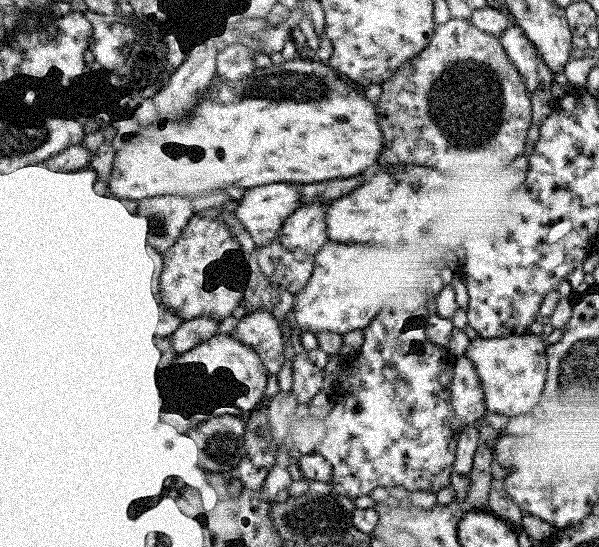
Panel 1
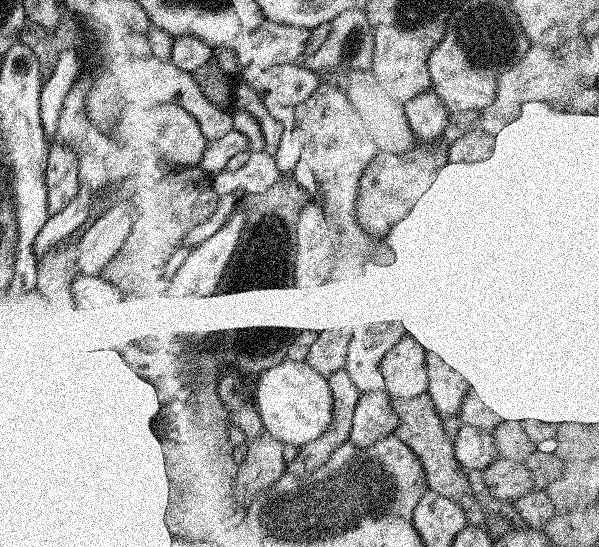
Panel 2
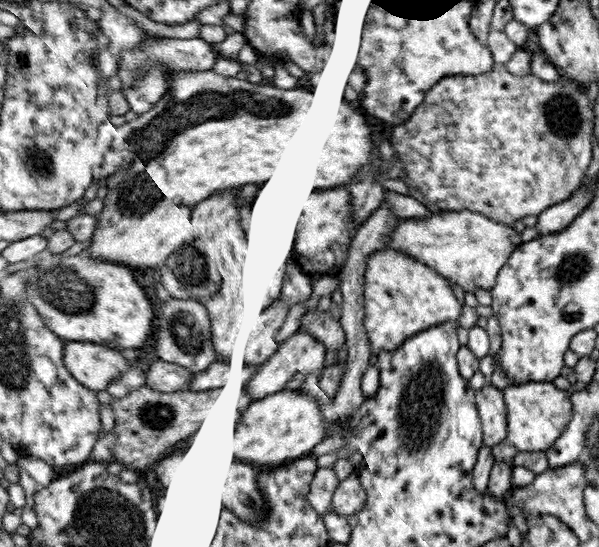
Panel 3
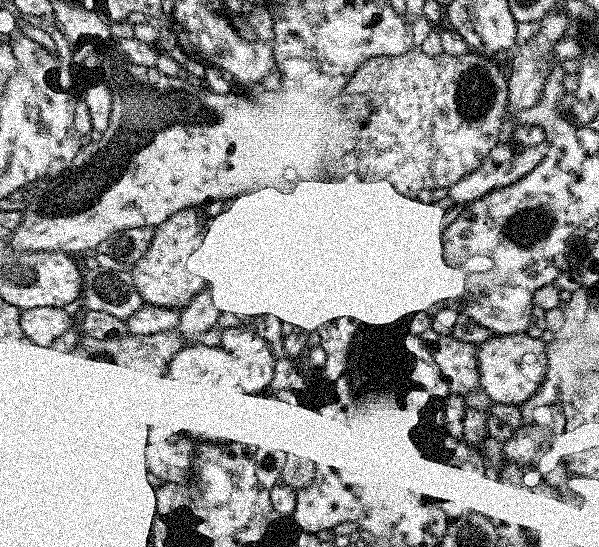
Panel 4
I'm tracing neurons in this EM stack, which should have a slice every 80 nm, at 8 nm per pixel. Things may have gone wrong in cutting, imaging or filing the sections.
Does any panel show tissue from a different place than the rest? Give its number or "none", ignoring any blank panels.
2

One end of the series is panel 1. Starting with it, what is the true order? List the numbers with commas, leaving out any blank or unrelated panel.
1, 3, 4

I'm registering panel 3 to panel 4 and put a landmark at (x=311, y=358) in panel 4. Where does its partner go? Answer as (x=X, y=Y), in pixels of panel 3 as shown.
(x=357, y=388)

